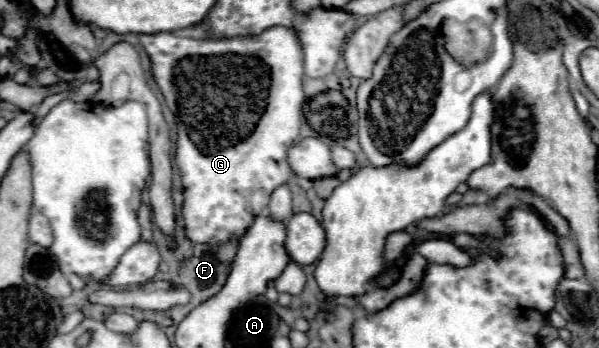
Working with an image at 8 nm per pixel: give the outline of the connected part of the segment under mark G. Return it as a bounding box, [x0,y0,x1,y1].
[139,27,305,245]

